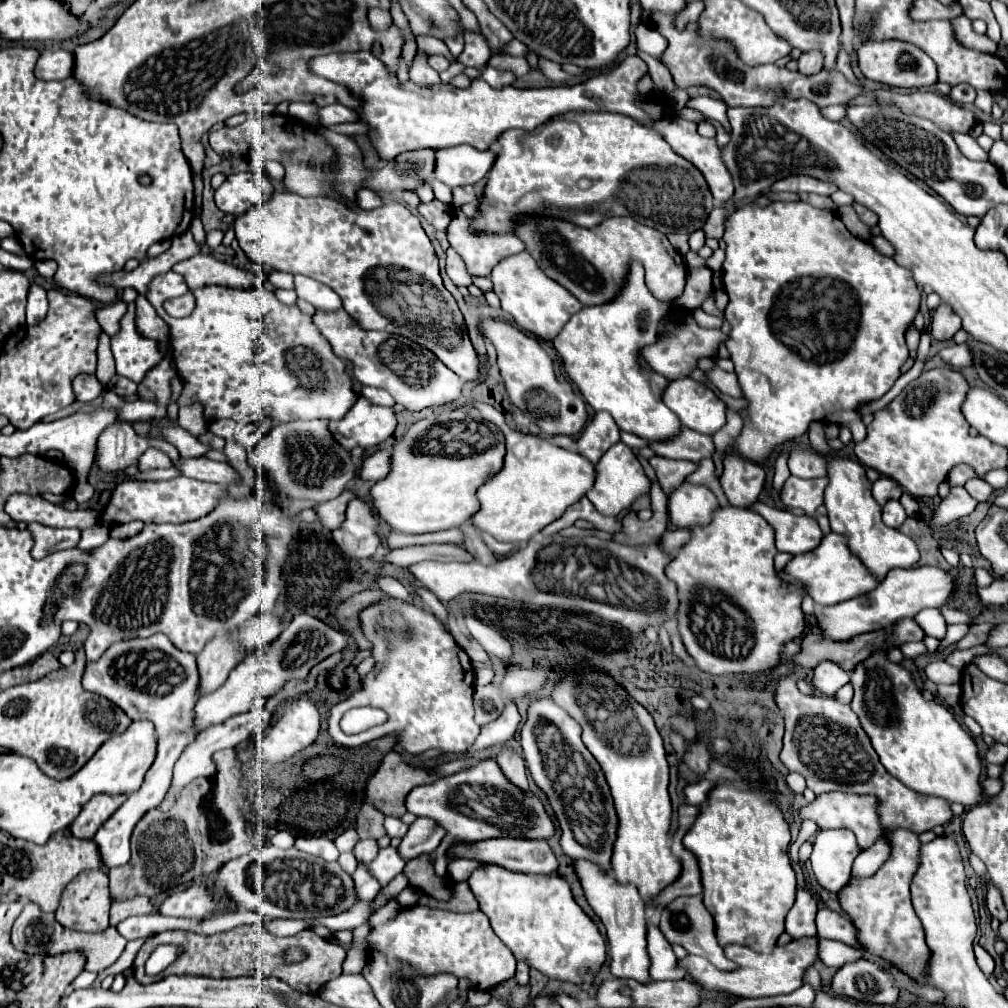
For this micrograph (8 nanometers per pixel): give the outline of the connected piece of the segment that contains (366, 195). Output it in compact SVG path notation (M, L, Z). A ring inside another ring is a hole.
M360 189L357 193L357 205L361 209L373 209L373 207L385 205L385 199L371 189Z

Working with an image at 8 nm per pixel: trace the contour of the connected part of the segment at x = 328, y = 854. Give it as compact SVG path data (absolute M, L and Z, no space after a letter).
M309 837L309 839L297 839L295 841L295 847L299 851L305 851L305 853L311 853L311 855L317 855L325 861L337 861L339 857L339 851L335 847L335 843L331 839L325 839L325 837Z

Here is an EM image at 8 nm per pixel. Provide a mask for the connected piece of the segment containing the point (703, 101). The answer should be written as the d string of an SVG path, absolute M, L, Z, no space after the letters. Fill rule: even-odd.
M693 97L687 101L686 107L697 109L703 115L709 115L711 119L719 121L723 129L729 133L729 121L727 121L727 105L721 99L715 97Z

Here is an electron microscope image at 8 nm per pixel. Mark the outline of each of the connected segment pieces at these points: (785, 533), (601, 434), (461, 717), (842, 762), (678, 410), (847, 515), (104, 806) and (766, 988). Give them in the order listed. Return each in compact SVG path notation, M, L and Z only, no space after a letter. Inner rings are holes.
M753 503L749 509L759 513L775 529L779 551L785 551L791 555L807 553L807 551L813 551L823 539L821 527L813 517L807 517L807 515L799 517L785 509L773 509L763 503Z
M597 413L577 439L577 451L591 463L597 463L603 453L619 441L619 427L609 421L609 413Z
M391 597L391 599L385 599L385 601L379 601L377 605L381 605L381 613L377 613L377 611L373 609L373 611L367 611L367 613L361 615L365 633L369 633L369 637L373 637L373 645L375 645L375 647L373 647L373 657L375 657L375 661L377 661L377 667L375 667L375 671L371 671L371 673L363 679L363 687L361 687L359 691L355 691L349 699L337 703L337 705L331 709L331 717L329 717L329 735L331 735L339 745L345 745L345 747L359 747L359 745L369 743L371 739L379 739L379 737L383 737L383 735L387 735L387 733L397 733L397 735L399 735L399 743L397 743L397 745L399 745L403 751L413 753L413 755L419 755L419 753L429 751L429 749L439 749L439 751L467 751L467 749L475 743L475 739L477 739L477 735L479 735L479 725L473 721L473 667L471 667L471 661L469 661L467 653L455 643L455 639L443 629L443 625L435 623L435 619L433 619L427 611L419 611L419 609L415 609L413 615L411 615L411 613L409 613L409 615L403 615L405 621L409 621L409 633L405 633L405 637L401 639L399 631L403 629L403 625L407 625L407 623L403 623L403 617L401 617L401 605L405 605L405 601L399 601L399 599L393 599L393 597ZM387 603L389 603L389 613L385 613L385 617L383 617L383 605L387 605ZM373 621L377 621L379 627L385 629L385 631L383 631L385 637L389 637L389 639L393 639L393 641L397 641L397 639L401 639L401 641L397 641L397 645L393 645L393 649L389 649L389 641L385 641L385 637L381 637L381 633L377 633L377 629L373 629ZM353 707L381 707L381 709L389 715L389 719L387 719L387 723L377 725L377 727L373 727L373 729L367 729L367 731L363 731L363 733L345 735L345 733L341 731L341 727L339 727L339 721L341 721L341 717L343 717L343 713L349 711L349 709L353 709Z
M795 665L795 669L781 677L775 687L775 703L785 719L785 739L781 761L789 771L801 773L807 787L815 793L827 791L847 791L847 793L871 793L881 799L879 817L883 825L907 827L911 831L923 833L937 825L947 825L953 817L949 803L939 797L919 795L917 791L905 787L879 763L879 755L871 747L869 735L863 731L853 709L835 697L815 695L807 697L797 689L797 681L809 675L807 667Z
M687 377L671 381L663 403L679 417L681 425L703 435L713 435L725 425L725 403L703 383Z
M811 423L809 425L809 441L811 447L829 457L829 485L825 489L825 507L827 507L827 515L831 521L831 529L833 533L845 535L847 537L847 547L853 555L857 555L863 565L867 565L867 569L879 579L883 581L887 571L895 569L895 567L913 567L919 561L919 551L917 545L911 537L903 535L897 529L885 527L885 523L881 521L881 507L877 505L877 501L871 497L871 481L865 475L865 467L859 461L847 457L838 456L833 449L829 449L825 433L823 433L823 423Z
M97 795L83 805L77 819L71 823L71 833L79 839L93 839L99 825L103 825L123 803L127 795Z
M817 937L795 939L795 941L781 945L769 953L755 953L749 947L729 945L729 947L725 947L725 955L727 955L727 959L731 959L739 965L737 971L729 971L729 973L719 971L707 959L693 957L693 955L687 955L683 961L679 961L679 965L685 967L687 973L697 983L705 985L705 989L721 989L721 991L729 991L737 997L771 997L771 995L783 995L783 993L787 995L803 985L805 969L813 967L819 961L817 945L819 945Z

